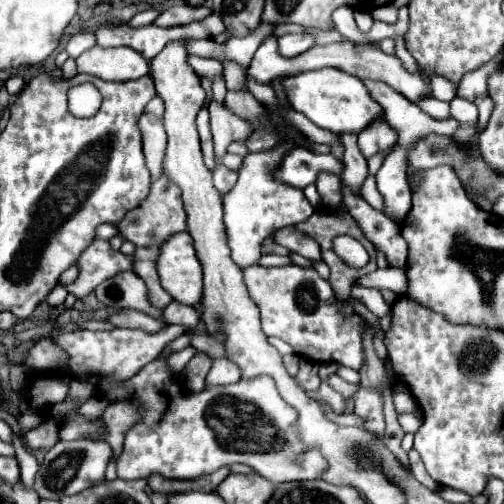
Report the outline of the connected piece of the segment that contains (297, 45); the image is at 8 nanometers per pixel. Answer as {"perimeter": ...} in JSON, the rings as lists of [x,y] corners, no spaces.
{"perimeter":[[[286,34],[278,38],[278,54],[280,56],[296,56],[314,46],[314,38],[310,34]]]}

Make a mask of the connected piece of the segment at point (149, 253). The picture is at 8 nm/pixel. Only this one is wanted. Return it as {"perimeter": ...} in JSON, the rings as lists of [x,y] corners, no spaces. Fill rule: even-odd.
{"perimeter":[[[162,174],[160,180],[156,180],[150,188],[148,198],[136,208],[130,210],[120,222],[118,222],[118,230],[120,234],[136,244],[136,252],[134,252],[134,272],[146,282],[148,286],[148,298],[150,304],[158,310],[164,310],[170,302],[172,296],[160,286],[160,278],[156,274],[156,256],[158,256],[158,248],[160,244],[176,232],[186,230],[186,214],[184,214],[184,204],[182,204],[182,196],[180,196],[180,188],[166,176]]]}

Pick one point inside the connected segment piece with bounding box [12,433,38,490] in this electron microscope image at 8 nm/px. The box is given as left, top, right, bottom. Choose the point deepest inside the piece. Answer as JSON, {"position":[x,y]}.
{"position":[28,466]}

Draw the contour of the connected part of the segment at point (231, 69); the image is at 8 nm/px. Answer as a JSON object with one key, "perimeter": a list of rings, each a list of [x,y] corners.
{"perimeter":[[[234,62],[224,64],[224,80],[228,90],[244,90],[246,88],[246,74],[244,68],[236,66]]]}

